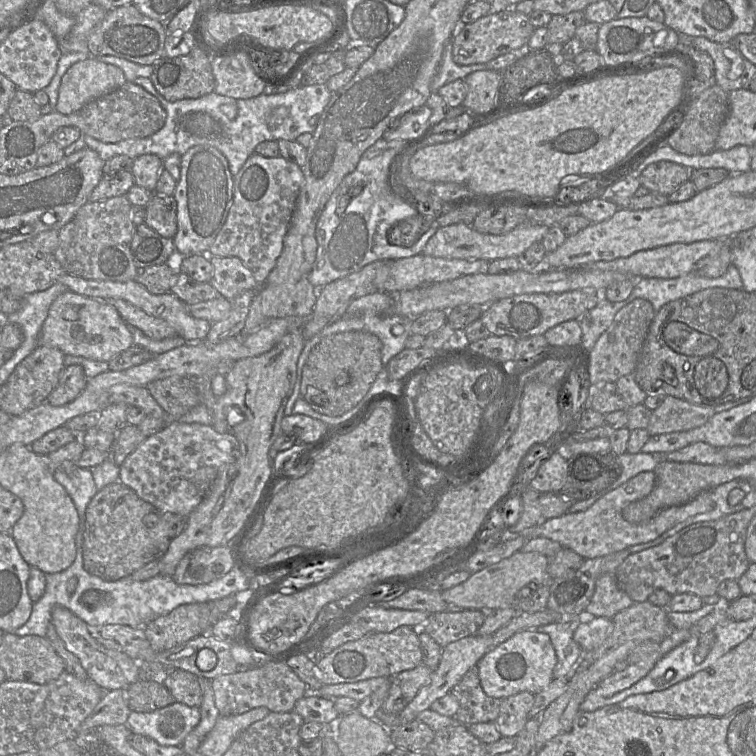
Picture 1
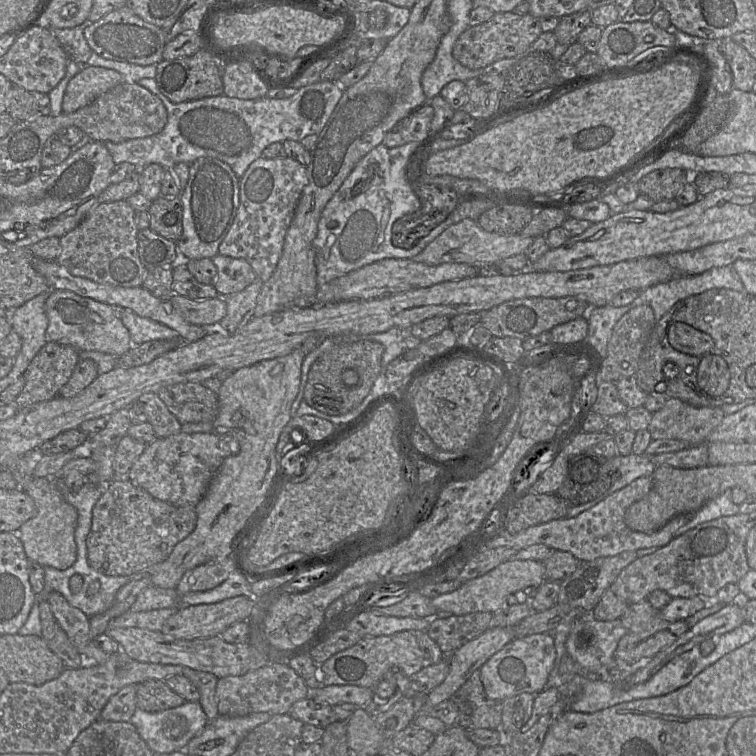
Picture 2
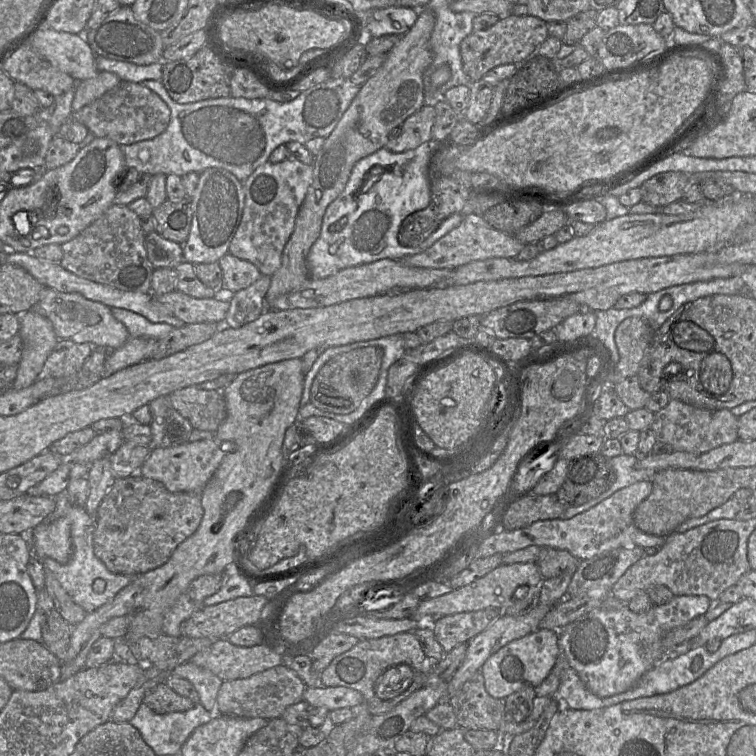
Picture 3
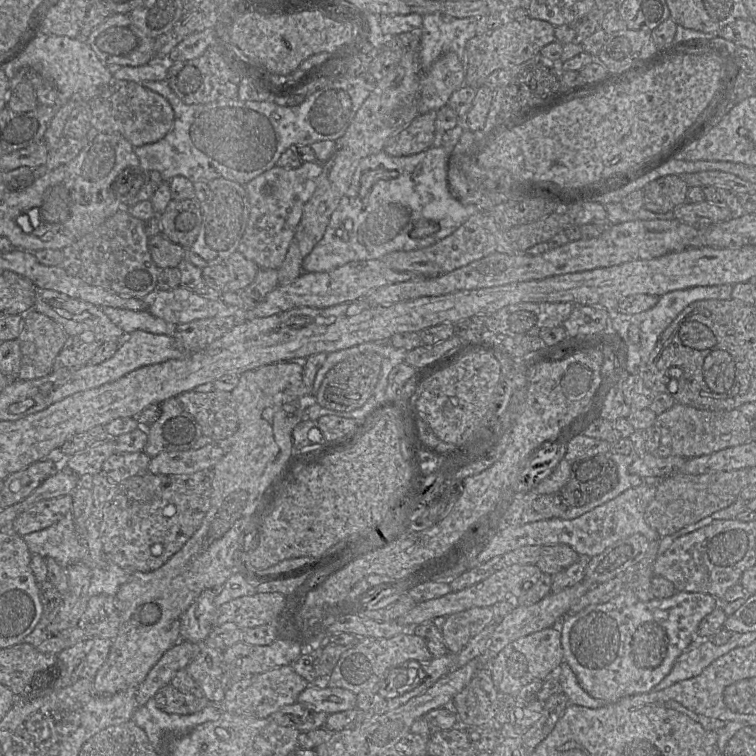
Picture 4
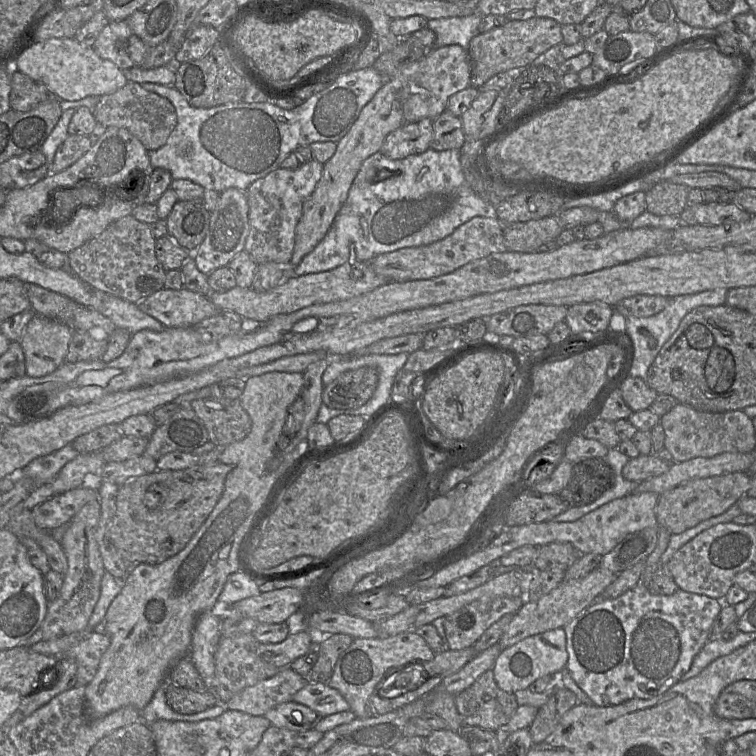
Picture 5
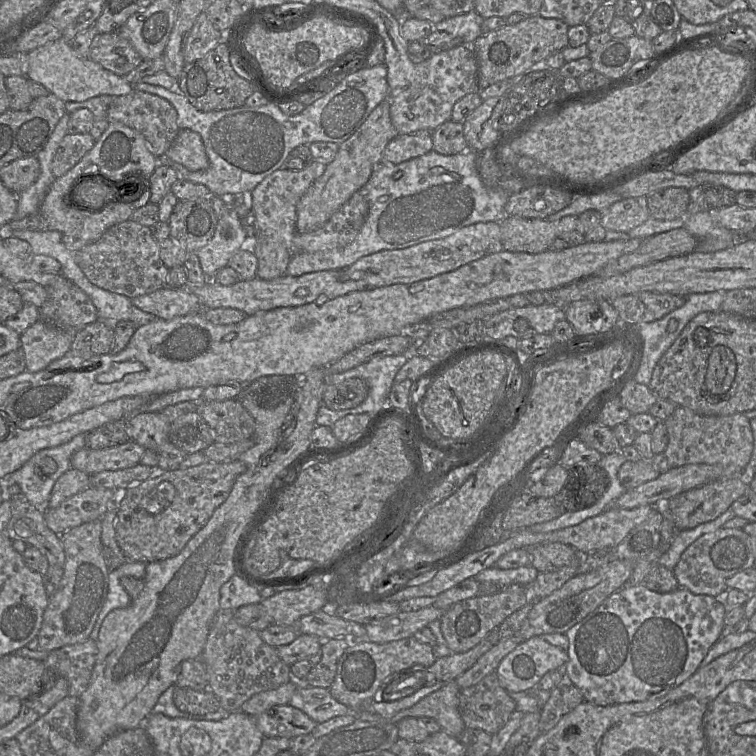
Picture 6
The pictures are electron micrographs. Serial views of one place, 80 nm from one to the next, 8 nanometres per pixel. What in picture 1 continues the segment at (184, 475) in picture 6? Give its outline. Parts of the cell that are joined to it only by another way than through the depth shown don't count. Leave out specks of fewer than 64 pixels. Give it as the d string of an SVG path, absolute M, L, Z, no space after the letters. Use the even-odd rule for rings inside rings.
M119 480L98 490L91 499L85 513L83 535L83 567L91 575L106 581L114 581L132 575L147 563L160 560L166 553L170 542L186 527L187 516L159 512L152 504L141 499L131 488Z

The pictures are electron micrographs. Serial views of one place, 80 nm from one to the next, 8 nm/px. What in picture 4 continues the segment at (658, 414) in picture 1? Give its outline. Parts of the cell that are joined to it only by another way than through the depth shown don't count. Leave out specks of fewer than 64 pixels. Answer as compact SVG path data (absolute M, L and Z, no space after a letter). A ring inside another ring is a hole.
M674 403L670 409L657 415L654 426L659 430L660 444L670 448L672 455L681 456L686 459L708 455L722 449L745 444L751 440L753 430L752 419L744 416L739 409L704 410L680 403Z

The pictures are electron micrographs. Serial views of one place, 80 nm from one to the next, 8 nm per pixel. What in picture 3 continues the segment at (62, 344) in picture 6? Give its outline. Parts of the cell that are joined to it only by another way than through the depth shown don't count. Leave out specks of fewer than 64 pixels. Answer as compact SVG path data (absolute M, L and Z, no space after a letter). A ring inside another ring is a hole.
M36 309L22 314L20 316L20 323L21 327L18 335L22 341L21 359L17 366L16 379L11 385L15 390L26 388L39 379L39 374L43 369L46 359L59 341L51 321Z

